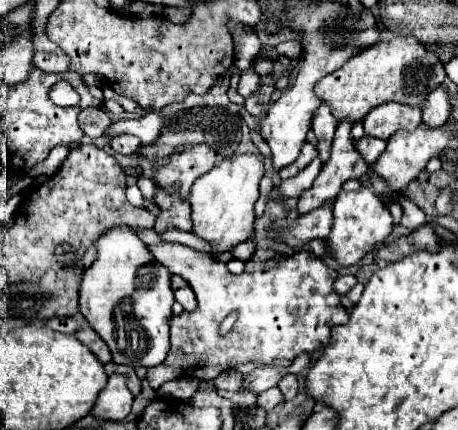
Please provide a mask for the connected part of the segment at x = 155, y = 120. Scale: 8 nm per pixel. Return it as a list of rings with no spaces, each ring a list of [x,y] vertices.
[[[151,113],[151,115],[143,115],[141,119],[123,119],[123,121],[115,121],[111,123],[111,127],[105,129],[105,137],[117,137],[117,135],[135,135],[141,145],[151,145],[161,127],[165,125],[165,117],[163,115],[157,115],[157,113]]]

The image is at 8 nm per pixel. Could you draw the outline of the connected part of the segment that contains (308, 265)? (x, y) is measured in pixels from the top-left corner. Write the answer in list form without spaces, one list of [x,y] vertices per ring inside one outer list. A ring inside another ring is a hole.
[[[159,241],[147,245],[147,249],[157,263],[181,275],[197,297],[193,311],[171,317],[171,351],[165,363],[147,369],[151,389],[157,391],[165,381],[179,377],[215,379],[227,369],[247,375],[255,367],[289,367],[295,357],[329,343],[331,327],[337,323],[335,315],[341,309],[341,297],[333,293],[337,273],[311,251],[301,249],[285,255],[275,249],[255,249],[253,257],[245,261],[245,271],[233,275],[211,253],[195,251],[181,243]],[[269,259],[275,259],[277,265],[267,267]],[[231,311],[239,313],[237,323],[227,335],[221,335],[219,325]]]

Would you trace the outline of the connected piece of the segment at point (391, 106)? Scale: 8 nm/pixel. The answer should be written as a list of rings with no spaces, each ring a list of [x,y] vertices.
[[[383,103],[369,111],[363,119],[365,135],[377,137],[387,141],[395,131],[415,131],[421,125],[421,109],[419,107],[405,107],[401,103]]]

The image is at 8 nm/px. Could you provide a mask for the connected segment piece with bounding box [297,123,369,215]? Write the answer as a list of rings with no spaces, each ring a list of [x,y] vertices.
[[[339,123],[333,139],[333,147],[331,147],[329,163],[321,169],[319,177],[313,181],[313,187],[299,197],[299,205],[297,205],[299,215],[305,215],[333,201],[345,181],[359,179],[367,173],[369,169],[367,163],[361,159],[361,155],[353,147],[351,127],[353,123]]]

